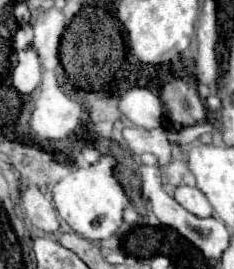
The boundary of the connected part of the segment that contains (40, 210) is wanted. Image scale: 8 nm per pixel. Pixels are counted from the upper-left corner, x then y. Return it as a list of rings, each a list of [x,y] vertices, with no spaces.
[[[36,185],[22,191],[22,209],[30,223],[46,233],[56,233],[60,229],[58,211],[48,195],[44,195]]]

